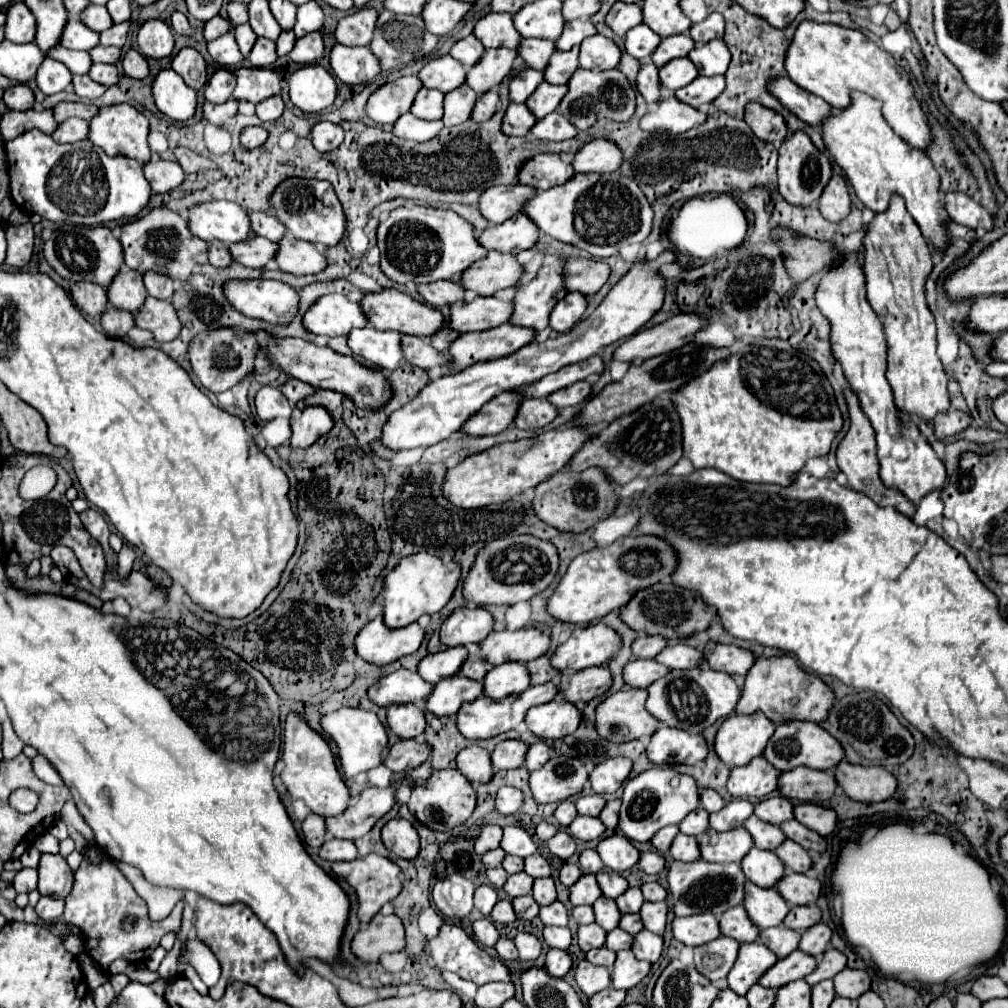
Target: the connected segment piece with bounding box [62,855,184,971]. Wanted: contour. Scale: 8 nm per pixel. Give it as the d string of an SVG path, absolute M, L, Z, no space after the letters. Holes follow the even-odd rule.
M102 855L102 863L90 863L86 857L82 857L82 863L74 873L74 887L66 897L66 909L62 919L80 929L84 939L84 953L104 971L108 971L114 959L130 959L132 963L146 961L166 933L180 929L182 907L184 905L178 903L164 921L152 921L148 917L148 907L144 899L138 897L138 893L126 881L124 873L112 863L112 859ZM124 917L134 917L132 931L122 929Z

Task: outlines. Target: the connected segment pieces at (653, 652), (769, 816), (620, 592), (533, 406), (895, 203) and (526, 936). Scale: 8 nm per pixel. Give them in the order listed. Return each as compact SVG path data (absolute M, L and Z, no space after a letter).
M638 635L632 643L636 659L652 659L666 647L666 639L660 635Z
M772 795L768 799L762 799L754 805L754 815L766 823L780 825L788 819L792 819L792 803L782 795Z
M628 535L608 547L580 553L568 565L568 571L548 599L546 609L556 621L562 623L592 623L594 619L602 619L606 613L626 605L636 591L668 577L674 567L676 555L668 543L652 535Z
M524 399L516 411L514 425L526 431L538 431L548 425L556 417L556 409L548 403L548 399Z
M892 195L888 211L874 213L874 221L868 227L864 235L864 273L866 273L866 287L868 287L868 303L876 311L876 315L882 315L884 321L884 335L886 335L886 355L888 355L888 371L886 379L894 391L894 403L902 411L908 411L910 415L922 417L924 421L932 421L938 413L944 413L950 409L950 399L948 399L948 377L942 369L942 363L936 355L936 323L934 315L928 309L926 303L926 293L924 293L924 283L926 277L932 271L932 251L920 231L916 227L916 221L912 215L908 215L904 207L904 199L898 195Z
M518 933L518 935L514 937L514 943L516 943L516 947L518 947L520 959L524 959L524 961L534 961L534 959L538 959L538 955L542 953L540 941L538 941L534 935L530 935L530 933Z

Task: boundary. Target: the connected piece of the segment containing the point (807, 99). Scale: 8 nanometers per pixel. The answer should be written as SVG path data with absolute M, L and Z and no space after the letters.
M786 75L770 79L768 93L776 101L780 101L794 117L798 117L810 125L820 125L820 121L832 113L832 107L824 99L800 89Z

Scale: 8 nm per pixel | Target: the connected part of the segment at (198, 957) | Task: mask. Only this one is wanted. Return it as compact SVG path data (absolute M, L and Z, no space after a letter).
M188 939L186 959L196 967L196 971L200 973L200 979L208 987L212 987L212 985L218 983L220 963L218 963L218 959L212 955L212 951L204 943L200 943L198 939Z

